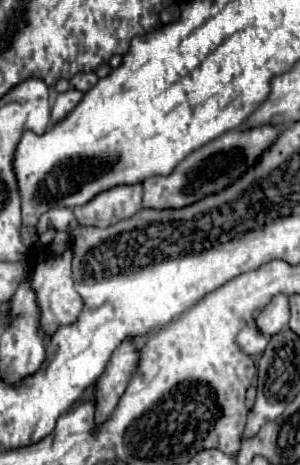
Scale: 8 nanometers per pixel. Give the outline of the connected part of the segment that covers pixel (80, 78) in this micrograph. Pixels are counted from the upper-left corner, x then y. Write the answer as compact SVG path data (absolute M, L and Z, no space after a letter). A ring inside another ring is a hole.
M90 72L90 74L76 74L76 76L70 78L70 84L72 84L74 88L78 88L80 92L90 90L96 82L98 82L98 78L96 78L94 72Z

